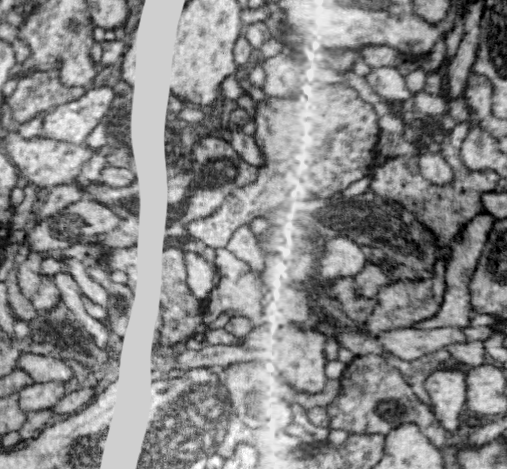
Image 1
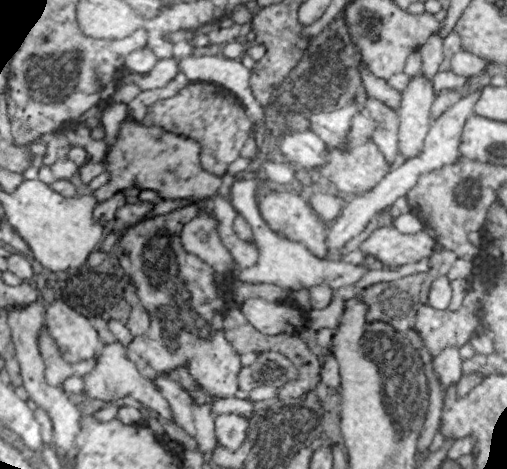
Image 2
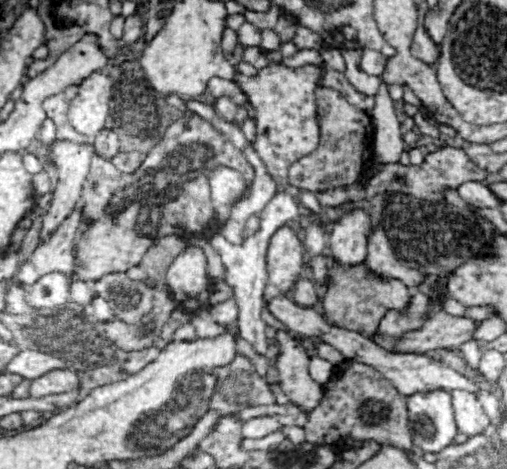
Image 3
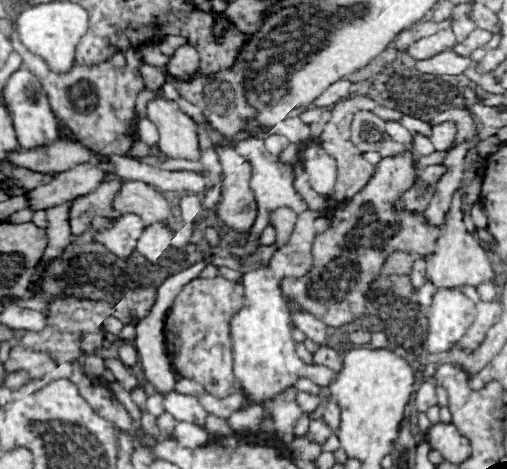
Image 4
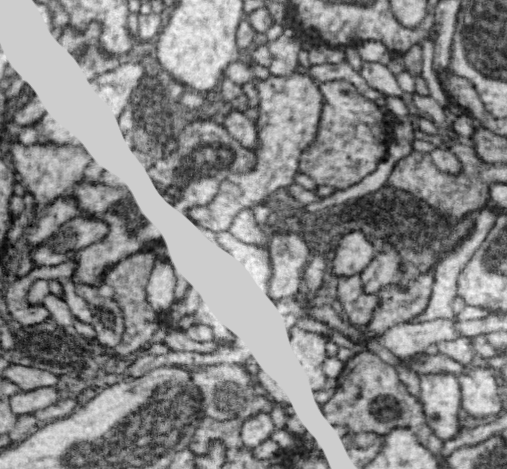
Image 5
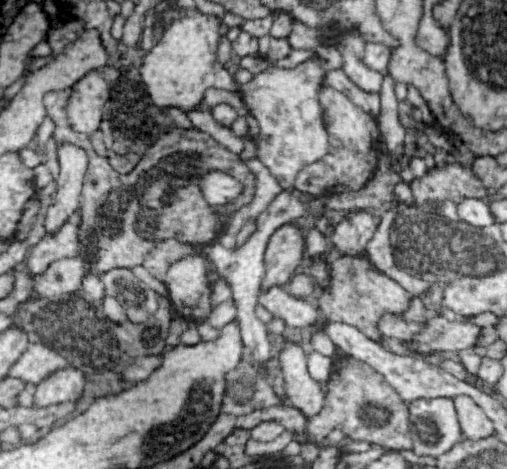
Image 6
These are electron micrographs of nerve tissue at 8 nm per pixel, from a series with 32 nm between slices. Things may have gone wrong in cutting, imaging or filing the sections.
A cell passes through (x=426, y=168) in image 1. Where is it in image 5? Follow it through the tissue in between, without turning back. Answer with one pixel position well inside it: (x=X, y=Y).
(x=445, y=159)

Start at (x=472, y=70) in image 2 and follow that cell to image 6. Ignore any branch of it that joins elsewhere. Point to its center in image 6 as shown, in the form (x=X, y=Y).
(x=491, y=370)

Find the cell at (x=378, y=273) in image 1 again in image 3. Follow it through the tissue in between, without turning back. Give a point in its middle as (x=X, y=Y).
(x=381, y=261)

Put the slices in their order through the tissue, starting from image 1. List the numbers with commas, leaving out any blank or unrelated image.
1, 5, 4, 2, 3, 6

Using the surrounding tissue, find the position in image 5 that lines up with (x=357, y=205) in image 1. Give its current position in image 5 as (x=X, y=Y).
(x=371, y=201)

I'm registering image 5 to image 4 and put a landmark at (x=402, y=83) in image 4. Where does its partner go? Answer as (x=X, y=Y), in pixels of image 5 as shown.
(x=69, y=364)

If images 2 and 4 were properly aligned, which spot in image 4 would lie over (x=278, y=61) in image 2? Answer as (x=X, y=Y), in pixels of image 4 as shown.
(x=92, y=320)

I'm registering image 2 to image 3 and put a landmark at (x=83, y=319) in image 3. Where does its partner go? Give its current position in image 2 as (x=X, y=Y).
(x=271, y=411)

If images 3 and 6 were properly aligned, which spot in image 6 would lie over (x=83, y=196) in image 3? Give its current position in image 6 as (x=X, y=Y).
(x=84, y=192)

